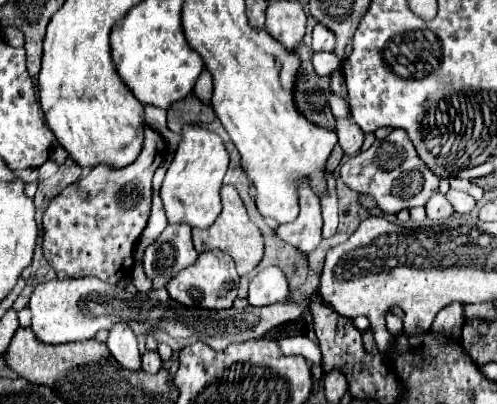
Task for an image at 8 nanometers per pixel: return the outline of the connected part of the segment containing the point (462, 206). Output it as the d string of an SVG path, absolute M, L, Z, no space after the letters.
M448 190L446 198L448 198L450 204L456 208L456 214L468 214L468 212L472 212L472 208L474 208L474 204L476 204L472 196L468 196L468 194L464 194L464 192L458 192L458 190Z

